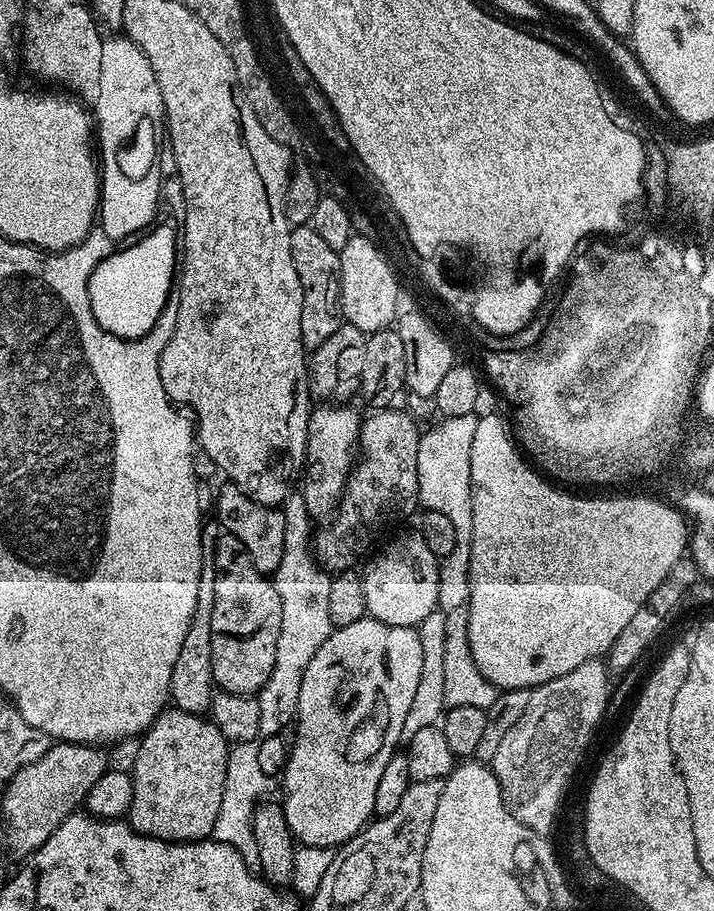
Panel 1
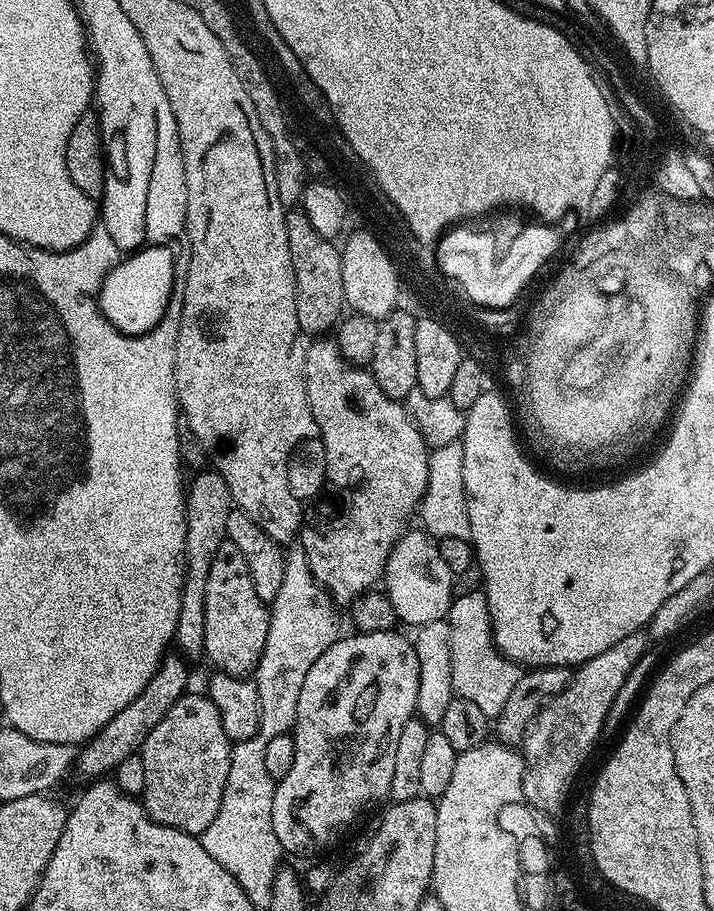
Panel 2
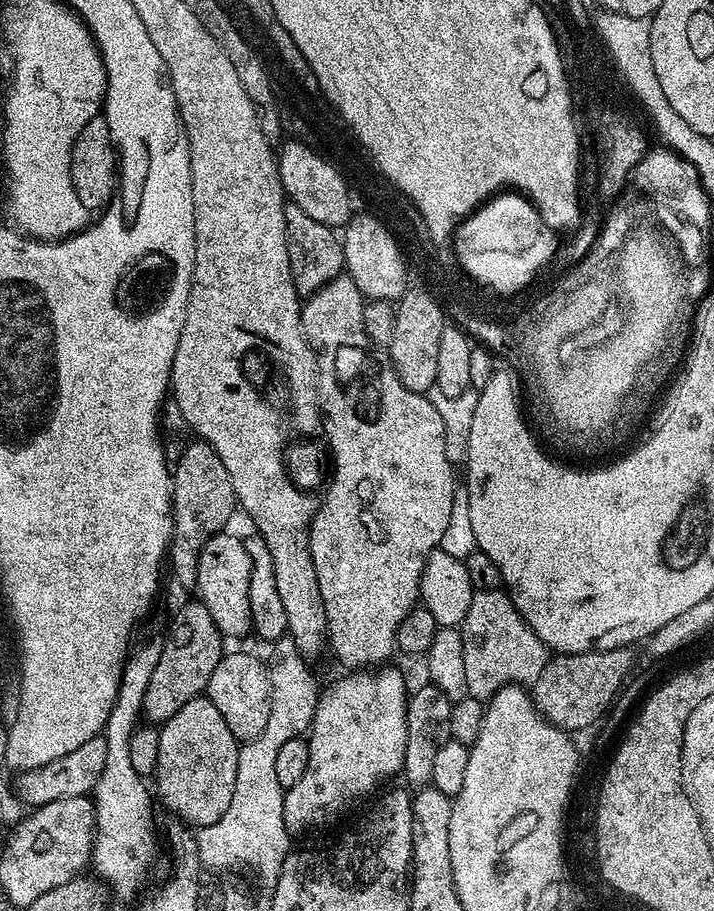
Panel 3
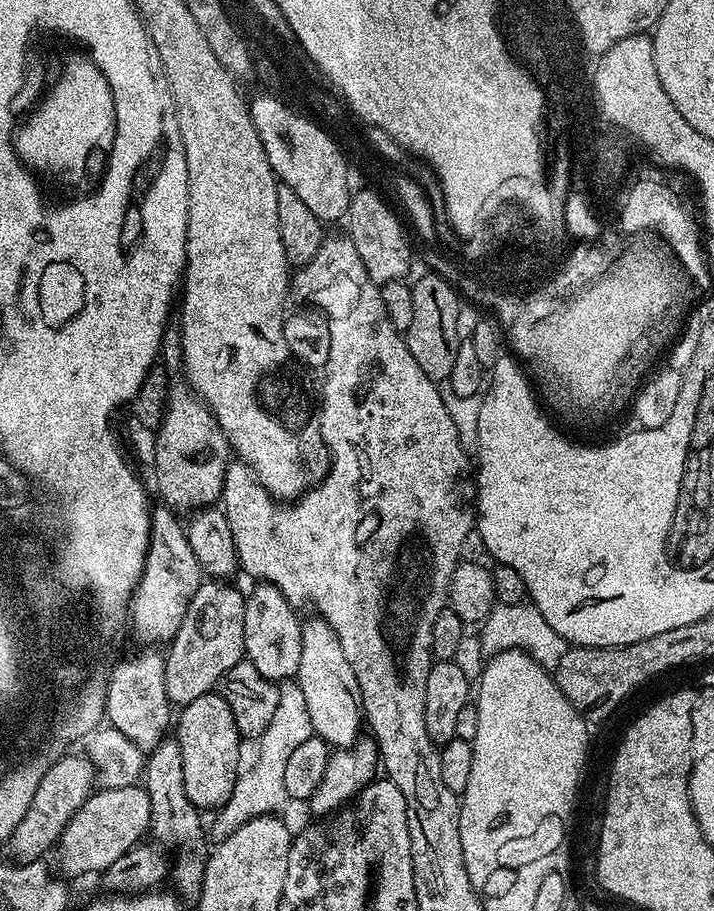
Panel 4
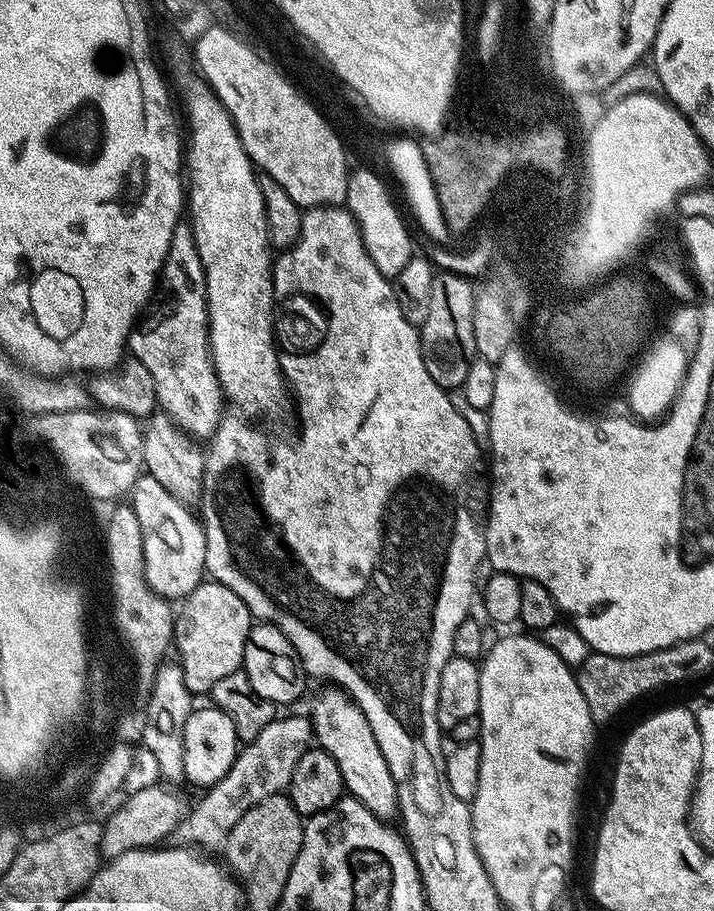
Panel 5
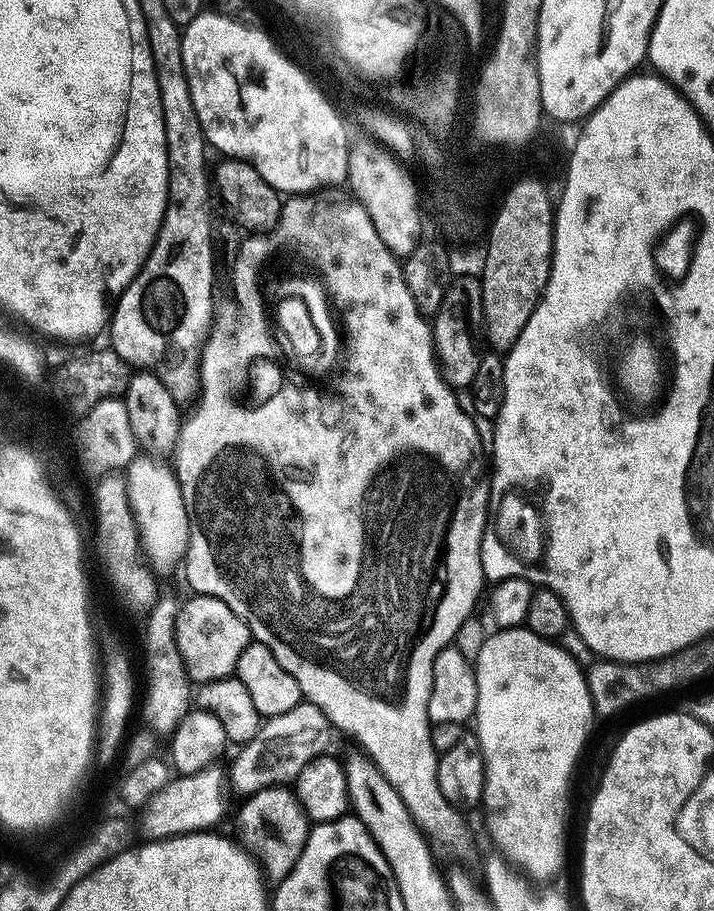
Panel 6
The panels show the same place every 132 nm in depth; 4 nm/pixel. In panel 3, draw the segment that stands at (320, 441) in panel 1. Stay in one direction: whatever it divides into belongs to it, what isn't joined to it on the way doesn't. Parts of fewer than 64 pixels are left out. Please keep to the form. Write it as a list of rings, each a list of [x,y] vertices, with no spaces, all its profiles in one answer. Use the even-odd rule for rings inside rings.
[[[335,276],[326,286],[322,286],[313,296],[303,301],[300,309],[300,328],[304,331],[304,339],[312,346],[316,353],[316,367],[318,369],[318,403],[322,417],[322,432],[328,436],[328,444],[332,447],[332,460],[330,456],[330,476],[332,480],[326,484],[326,491],[320,501],[320,508],[312,520],[312,529],[308,531],[308,541],[312,551],[314,570],[318,574],[318,590],[322,594],[322,602],[326,610],[328,627],[326,640],[336,656],[348,666],[368,666],[371,660],[380,660],[394,652],[396,642],[396,627],[402,618],[417,607],[420,595],[420,571],[424,568],[424,560],[428,553],[439,545],[442,530],[446,530],[446,522],[450,520],[450,506],[454,504],[454,494],[458,490],[454,465],[447,460],[444,453],[445,433],[443,420],[438,410],[432,405],[429,397],[422,392],[411,392],[402,386],[398,374],[392,365],[387,351],[373,346],[362,326],[362,310],[365,301],[362,299],[358,286],[347,276]]]

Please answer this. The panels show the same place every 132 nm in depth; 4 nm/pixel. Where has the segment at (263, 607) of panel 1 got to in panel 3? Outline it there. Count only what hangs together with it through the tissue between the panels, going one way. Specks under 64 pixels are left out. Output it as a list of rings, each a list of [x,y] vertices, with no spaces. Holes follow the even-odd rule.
[[[225,530],[210,538],[202,548],[198,558],[197,584],[199,603],[210,610],[210,618],[219,630],[221,637],[244,636],[252,632],[250,618],[250,554],[246,554],[246,546],[238,535],[231,536]]]

